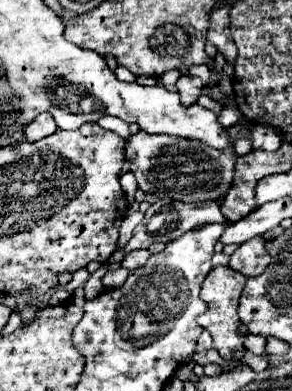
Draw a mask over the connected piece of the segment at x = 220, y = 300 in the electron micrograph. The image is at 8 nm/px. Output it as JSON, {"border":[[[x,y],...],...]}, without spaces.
{"border":[[[217,265],[207,275],[203,289],[201,289],[201,299],[207,303],[207,311],[197,317],[197,323],[211,333],[213,347],[219,351],[219,355],[225,361],[239,361],[245,355],[243,339],[237,335],[237,327],[241,325],[241,321],[237,319],[237,303],[241,299],[241,291],[245,287],[245,281],[247,279],[241,273],[237,273],[225,265]]]}

